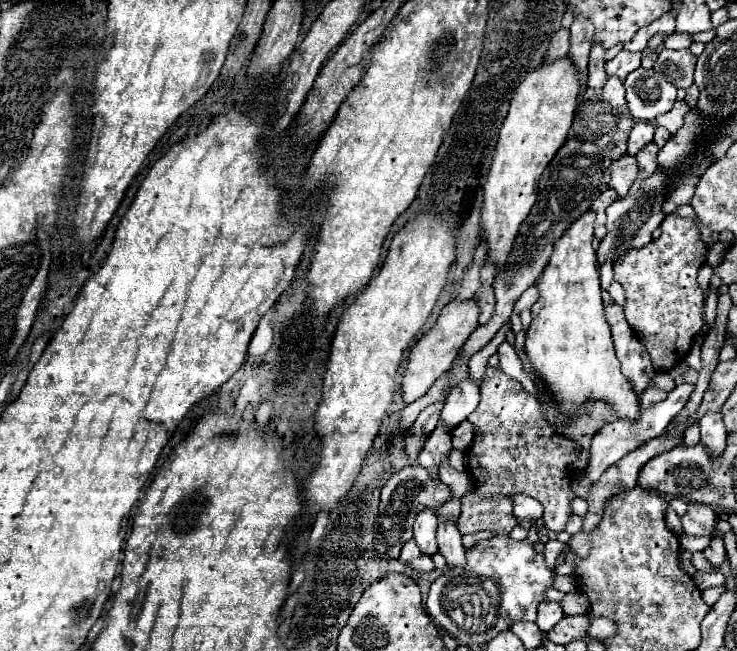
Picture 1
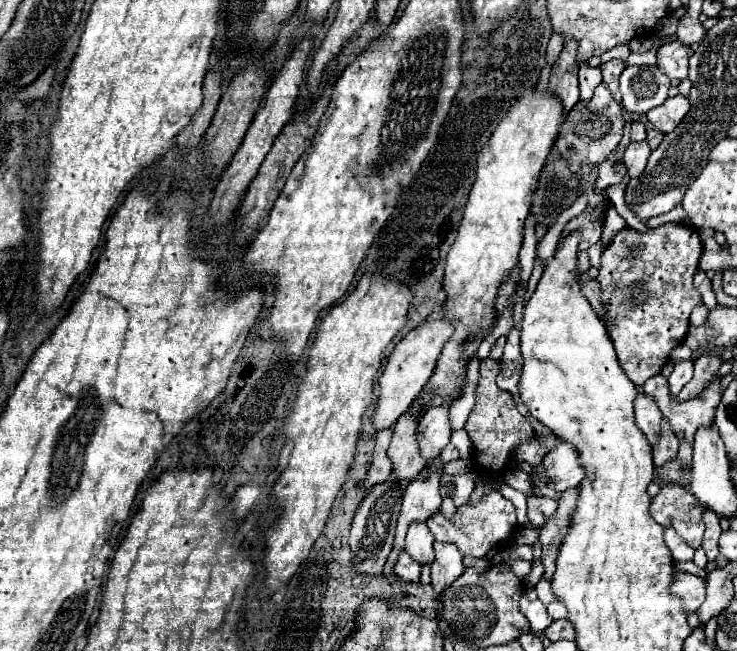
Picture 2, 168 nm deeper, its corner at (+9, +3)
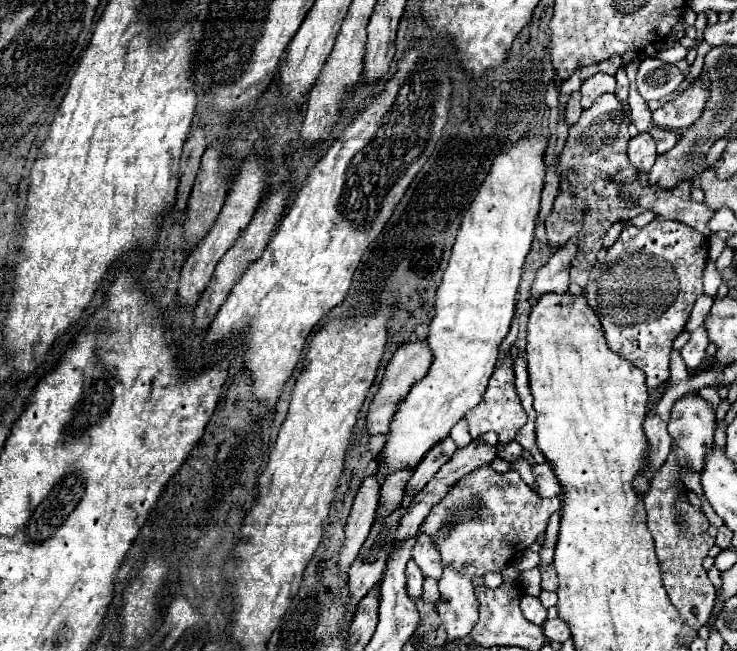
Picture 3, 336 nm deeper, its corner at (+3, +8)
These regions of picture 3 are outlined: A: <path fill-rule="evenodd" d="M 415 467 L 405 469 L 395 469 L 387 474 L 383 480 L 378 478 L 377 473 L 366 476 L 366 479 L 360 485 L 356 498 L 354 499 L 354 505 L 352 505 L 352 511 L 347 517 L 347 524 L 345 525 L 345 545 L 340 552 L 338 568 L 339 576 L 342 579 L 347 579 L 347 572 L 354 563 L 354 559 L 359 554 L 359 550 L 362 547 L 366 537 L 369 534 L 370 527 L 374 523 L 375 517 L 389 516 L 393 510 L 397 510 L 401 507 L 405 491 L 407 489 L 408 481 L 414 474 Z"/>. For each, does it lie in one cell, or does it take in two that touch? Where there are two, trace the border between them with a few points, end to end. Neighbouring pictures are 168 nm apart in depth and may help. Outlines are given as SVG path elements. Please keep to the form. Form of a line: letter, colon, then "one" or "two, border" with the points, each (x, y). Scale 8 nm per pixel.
A: two, border (382, 480), (380, 482), (376, 508), (377, 516)

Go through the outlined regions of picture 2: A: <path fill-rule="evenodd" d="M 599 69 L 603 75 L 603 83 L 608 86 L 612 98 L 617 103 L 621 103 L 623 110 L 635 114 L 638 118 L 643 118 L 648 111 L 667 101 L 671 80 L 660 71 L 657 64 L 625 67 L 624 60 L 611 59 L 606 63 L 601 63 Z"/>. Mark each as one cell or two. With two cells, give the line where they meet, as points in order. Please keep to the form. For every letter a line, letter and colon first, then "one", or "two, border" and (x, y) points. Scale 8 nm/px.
A: two, border (625, 67), (618, 78), (621, 102)

